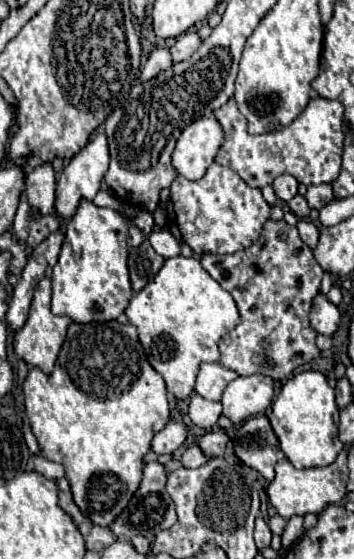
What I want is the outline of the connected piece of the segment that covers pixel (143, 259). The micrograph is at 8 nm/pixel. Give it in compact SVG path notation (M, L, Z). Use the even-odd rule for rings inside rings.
M144 239L140 247L130 249L128 269L130 269L130 281L132 281L134 293L138 293L144 285L148 285L156 277L162 265L164 265L164 259L152 249L148 239Z

